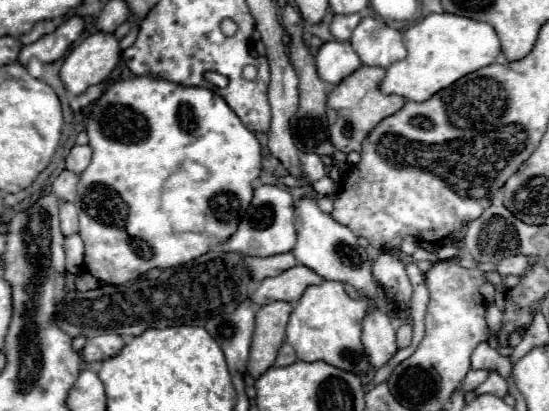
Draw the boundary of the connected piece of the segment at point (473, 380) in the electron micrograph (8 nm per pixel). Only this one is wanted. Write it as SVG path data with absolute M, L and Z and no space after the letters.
M470 370L468 376L464 378L464 384L462 384L462 390L464 392L470 392L474 388L478 388L486 378L488 378L490 370Z

